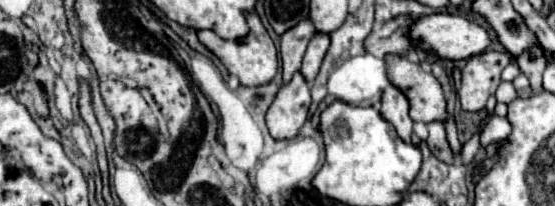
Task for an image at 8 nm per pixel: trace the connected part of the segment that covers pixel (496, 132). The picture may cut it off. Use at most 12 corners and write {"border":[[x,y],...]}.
{"border":[[491,118],[481,138],[487,146],[507,138],[507,118]]}

